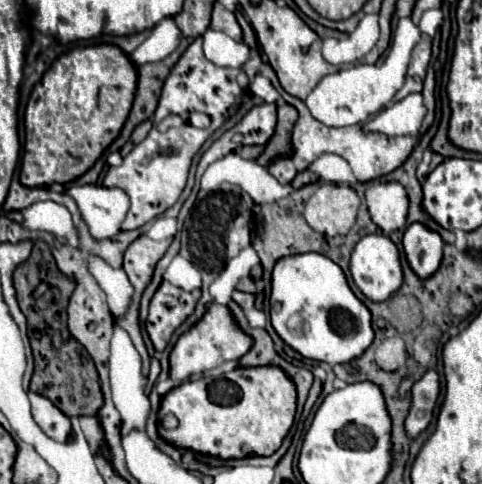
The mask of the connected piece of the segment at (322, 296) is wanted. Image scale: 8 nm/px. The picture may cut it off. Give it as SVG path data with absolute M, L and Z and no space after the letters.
M306 252L284 256L272 270L270 322L292 350L310 360L342 364L358 358L372 342L370 310L354 296L346 276L328 256Z

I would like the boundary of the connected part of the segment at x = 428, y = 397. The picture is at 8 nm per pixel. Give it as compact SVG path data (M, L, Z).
M428 370L418 382L412 386L412 404L408 410L408 416L404 420L404 428L408 438L416 438L432 420L432 412L436 406L440 394L440 382L438 372Z

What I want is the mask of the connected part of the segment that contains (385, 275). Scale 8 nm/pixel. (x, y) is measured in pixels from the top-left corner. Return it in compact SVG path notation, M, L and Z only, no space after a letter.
M368 234L364 236L350 258L350 274L354 278L354 284L360 288L360 292L372 300L372 302L384 302L390 298L402 284L402 266L396 244L382 234Z

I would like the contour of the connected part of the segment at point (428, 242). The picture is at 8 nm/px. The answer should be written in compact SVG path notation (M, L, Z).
M410 224L404 232L402 246L406 260L418 278L426 280L438 270L444 242L436 232L430 232L422 224Z

